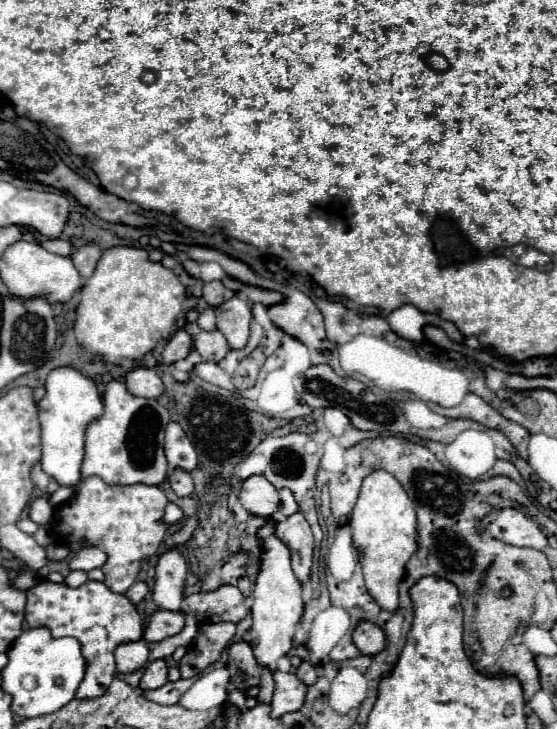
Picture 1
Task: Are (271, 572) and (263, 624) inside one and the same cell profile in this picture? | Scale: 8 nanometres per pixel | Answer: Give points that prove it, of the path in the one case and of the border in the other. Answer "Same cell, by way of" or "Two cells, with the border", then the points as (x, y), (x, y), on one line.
Same cell, by way of (268, 623)

